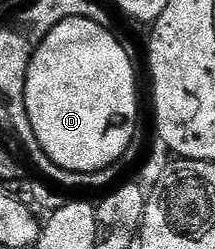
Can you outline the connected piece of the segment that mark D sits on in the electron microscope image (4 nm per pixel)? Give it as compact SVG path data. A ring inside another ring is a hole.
M85 19L62 21L54 33L39 40L26 77L24 104L34 137L38 137L42 149L54 165L75 171L78 175L89 175L116 166L137 138L136 118L140 115L140 99L136 96L136 67L127 49L108 29L103 23Z

